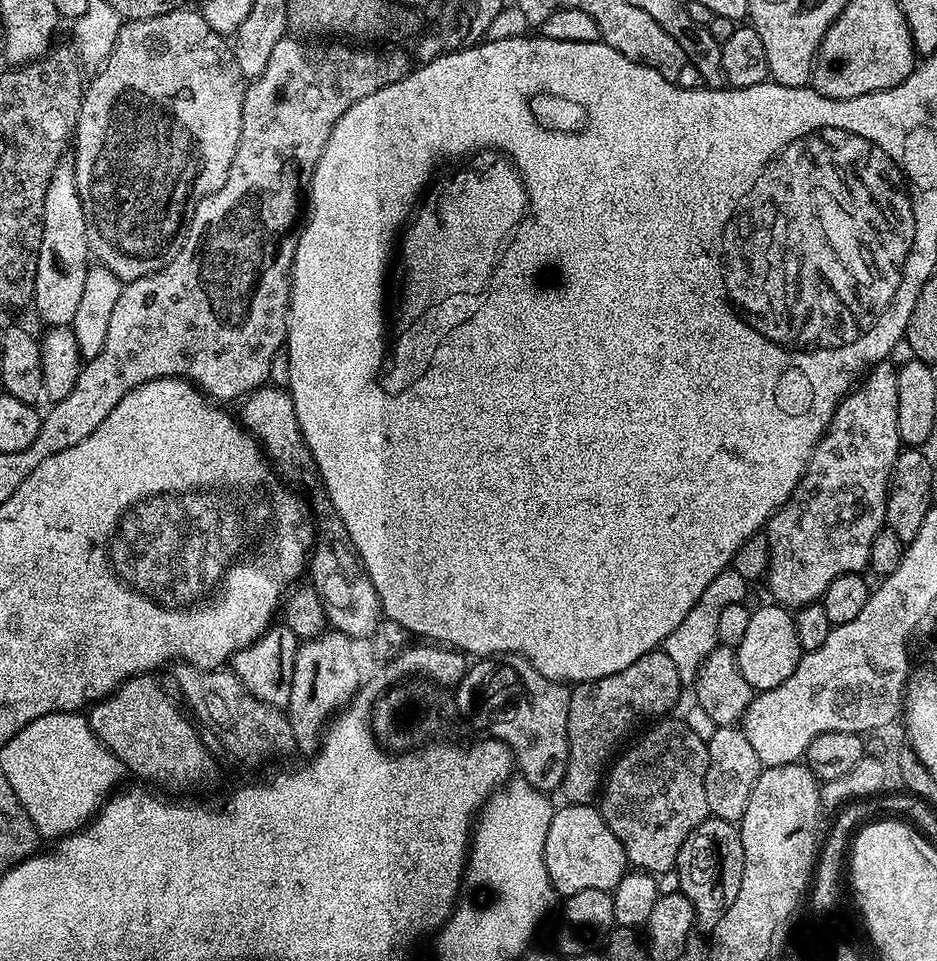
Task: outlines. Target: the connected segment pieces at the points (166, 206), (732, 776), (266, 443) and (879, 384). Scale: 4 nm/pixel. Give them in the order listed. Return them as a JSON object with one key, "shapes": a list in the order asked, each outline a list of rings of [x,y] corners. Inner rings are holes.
{"shapes":[[[[185,6],[170,10],[170,14],[162,14],[158,18],[142,18],[141,20],[124,20],[118,30],[118,38],[112,47],[112,53],[99,65],[96,77],[87,81],[84,97],[80,103],[80,113],[76,119],[74,133],[74,159],[76,162],[76,186],[78,198],[82,202],[82,214],[86,214],[86,234],[88,250],[96,256],[101,265],[116,275],[122,282],[137,280],[143,276],[162,270],[176,257],[178,250],[186,242],[186,234],[190,230],[190,222],[194,218],[194,210],[202,198],[206,198],[214,190],[226,182],[226,174],[230,170],[230,162],[234,162],[234,154],[238,150],[240,131],[242,130],[242,102],[246,81],[242,70],[238,70],[238,62],[233,45],[206,22],[206,18],[195,7]]],[[[717,726],[714,738],[710,738],[706,743],[708,746],[708,765],[704,775],[706,806],[717,820],[739,822],[742,814],[746,814],[754,782],[762,771],[758,754],[754,754],[754,746],[746,742],[744,731],[736,726]]],[[[265,386],[248,393],[247,396],[243,397],[240,406],[238,419],[244,431],[255,437],[262,449],[263,455],[270,461],[273,469],[281,477],[291,481],[293,485],[300,483],[313,483],[315,485],[318,476],[312,469],[312,455],[306,446],[304,435],[300,433],[291,395],[283,388]]],[[[892,362],[874,364],[868,369],[863,379],[853,387],[852,391],[836,407],[836,413],[832,415],[832,420],[828,423],[828,430],[818,442],[818,446],[812,451],[812,457],[798,482],[798,486],[790,494],[787,502],[768,519],[766,535],[770,546],[770,562],[766,573],[766,585],[768,584],[769,590],[772,591],[771,599],[775,603],[781,606],[815,604],[823,597],[826,586],[830,586],[830,582],[834,582],[834,578],[851,572],[863,573],[868,568],[870,545],[874,542],[874,534],[878,534],[878,530],[885,527],[886,524],[884,515],[886,514],[886,502],[888,501],[888,485],[892,482],[892,465],[896,463],[896,459],[899,458],[902,451],[900,435],[898,434],[897,371],[897,365],[895,363],[892,365]]]]}

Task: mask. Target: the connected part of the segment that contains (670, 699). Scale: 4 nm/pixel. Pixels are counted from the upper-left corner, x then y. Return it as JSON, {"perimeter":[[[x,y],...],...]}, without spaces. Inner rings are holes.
{"perimeter":[[[662,650],[642,654],[634,666],[618,670],[618,674],[575,685],[571,689],[568,715],[568,761],[562,785],[563,799],[569,804],[589,803],[601,791],[606,769],[617,755],[616,747],[643,720],[667,717],[671,713],[668,711],[679,702],[680,691],[678,666],[674,666],[674,661]]]}

